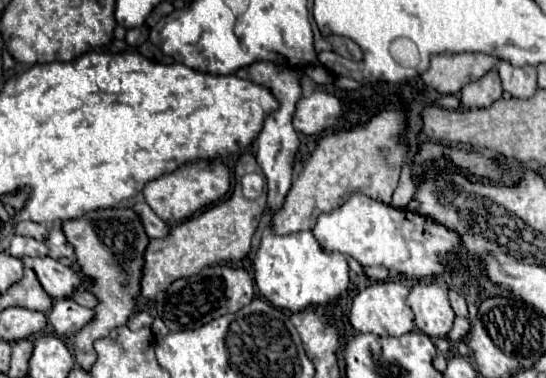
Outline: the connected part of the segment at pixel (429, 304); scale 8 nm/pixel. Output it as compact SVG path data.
M419 282L407 296L407 306L415 314L415 326L435 338L445 338L453 328L455 312L447 300L447 286L439 282Z

